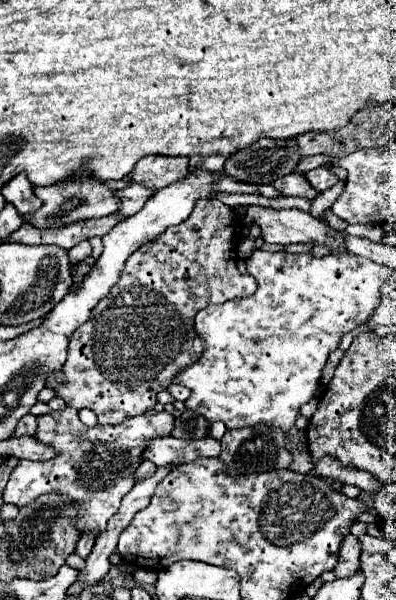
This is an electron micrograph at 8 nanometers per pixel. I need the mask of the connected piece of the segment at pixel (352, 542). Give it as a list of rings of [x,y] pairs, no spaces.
[[[349,534],[343,544],[341,544],[341,552],[339,552],[339,562],[335,566],[335,576],[337,578],[347,578],[355,572],[359,572],[359,554],[361,554],[361,544],[359,538]]]

